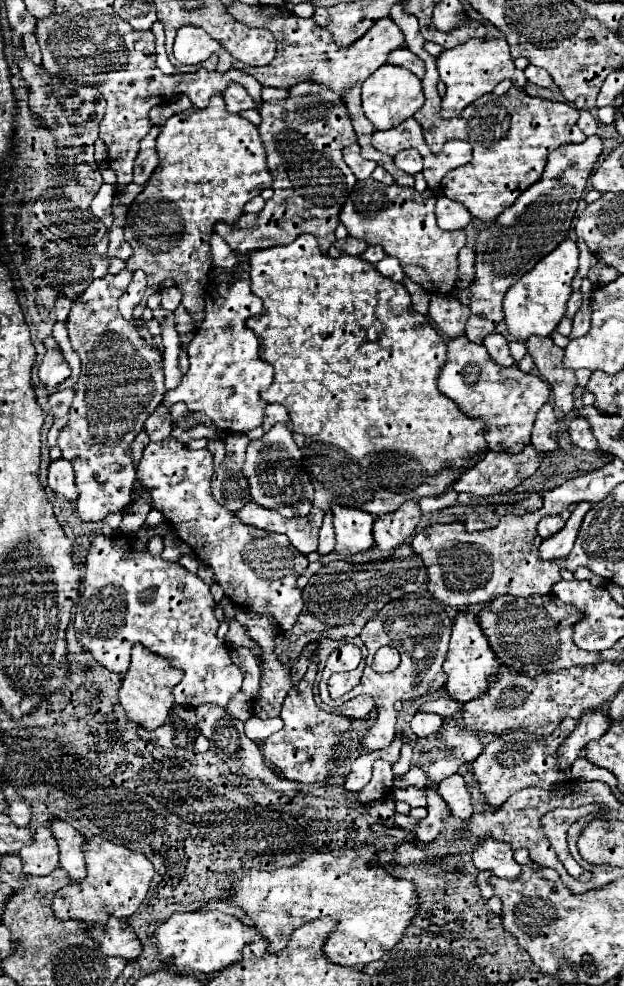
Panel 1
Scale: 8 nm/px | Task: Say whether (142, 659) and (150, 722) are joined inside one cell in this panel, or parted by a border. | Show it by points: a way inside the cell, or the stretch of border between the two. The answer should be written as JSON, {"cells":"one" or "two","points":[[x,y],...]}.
{"cells":"one","points":[[135,692]]}

